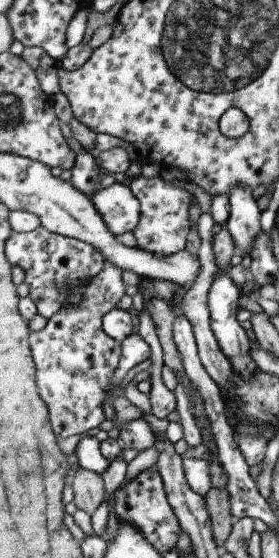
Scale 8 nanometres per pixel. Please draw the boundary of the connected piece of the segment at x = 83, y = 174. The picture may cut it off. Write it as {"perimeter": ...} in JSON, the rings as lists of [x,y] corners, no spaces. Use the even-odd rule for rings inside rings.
{"perimeter":[[[83,149],[82,153],[76,156],[71,182],[92,200],[92,196],[101,189],[99,180],[104,174],[96,153]]]}

